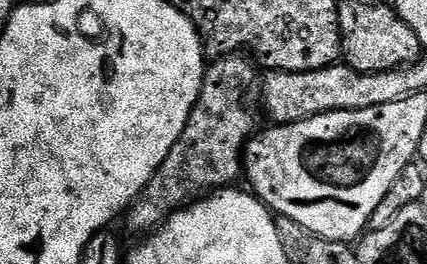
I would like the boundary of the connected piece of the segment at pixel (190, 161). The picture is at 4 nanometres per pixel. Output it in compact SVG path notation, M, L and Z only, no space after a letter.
M245 53L228 54L224 58L211 61L206 68L206 74L202 77L202 87L200 96L188 116L188 124L184 132L180 132L180 140L172 144L172 152L156 168L152 180L140 192L140 196L130 207L125 215L124 223L134 234L146 236L158 229L171 214L181 210L217 191L233 187L237 178L241 179L244 174L244 151L247 142L250 141L255 133L254 114L250 111L250 106L246 103L246 97L250 94L250 89L255 89L259 81L260 74L254 71L255 63L251 61Z

